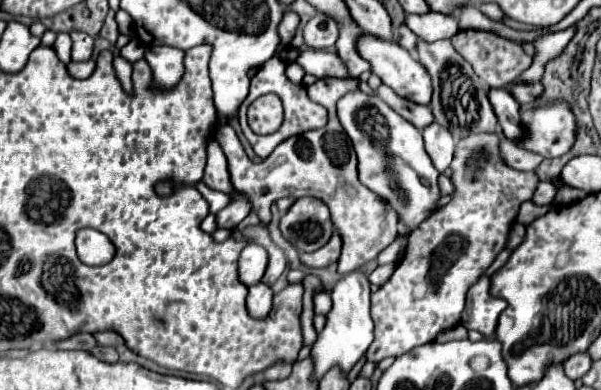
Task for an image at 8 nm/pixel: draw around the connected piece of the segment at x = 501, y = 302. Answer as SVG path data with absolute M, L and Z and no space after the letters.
M481 277L473 287L469 287L465 311L461 313L461 325L465 325L467 329L475 329L491 339L497 327L497 319L507 303L505 299L489 295L489 285L489 277Z

